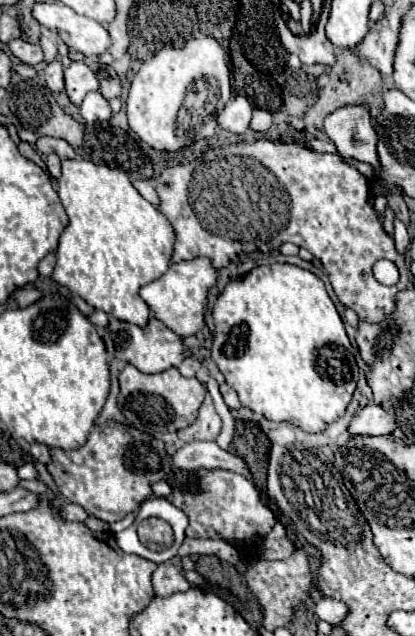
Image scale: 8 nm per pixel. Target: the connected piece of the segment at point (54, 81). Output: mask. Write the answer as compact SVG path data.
M55 60L45 68L45 84L51 92L63 92L63 66Z

